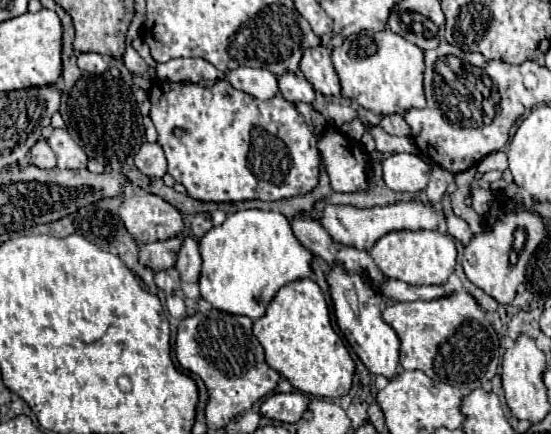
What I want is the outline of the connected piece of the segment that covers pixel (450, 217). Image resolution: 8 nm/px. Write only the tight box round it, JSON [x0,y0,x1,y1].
[446,212,472,246]

